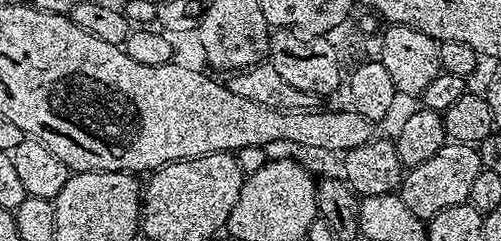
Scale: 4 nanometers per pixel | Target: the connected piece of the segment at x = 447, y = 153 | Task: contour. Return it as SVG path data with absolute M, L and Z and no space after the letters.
M456 142L438 144L429 158L423 158L418 164L404 169L405 177L402 178L399 189L403 206L407 206L407 210L417 216L427 218L444 208L462 203L466 199L473 173L478 171L478 168L479 161L474 145Z

